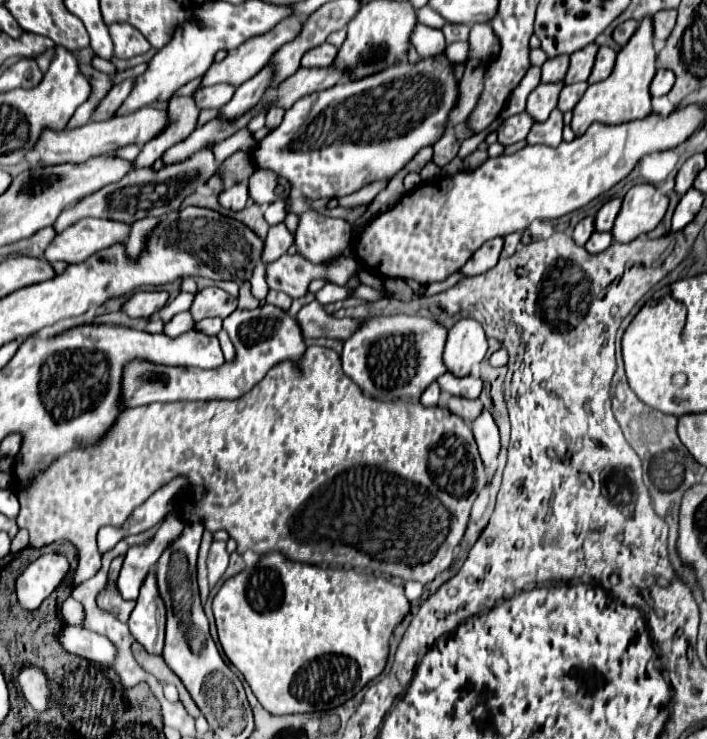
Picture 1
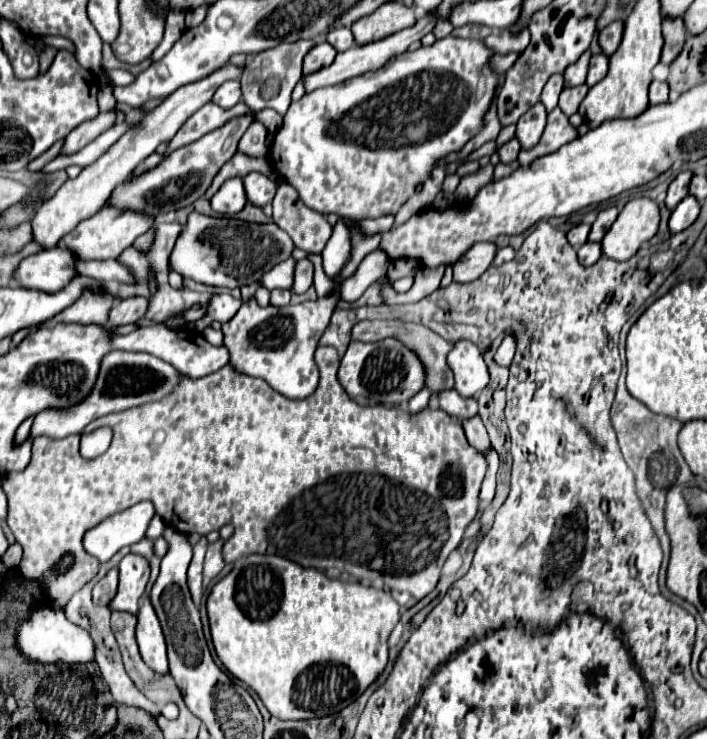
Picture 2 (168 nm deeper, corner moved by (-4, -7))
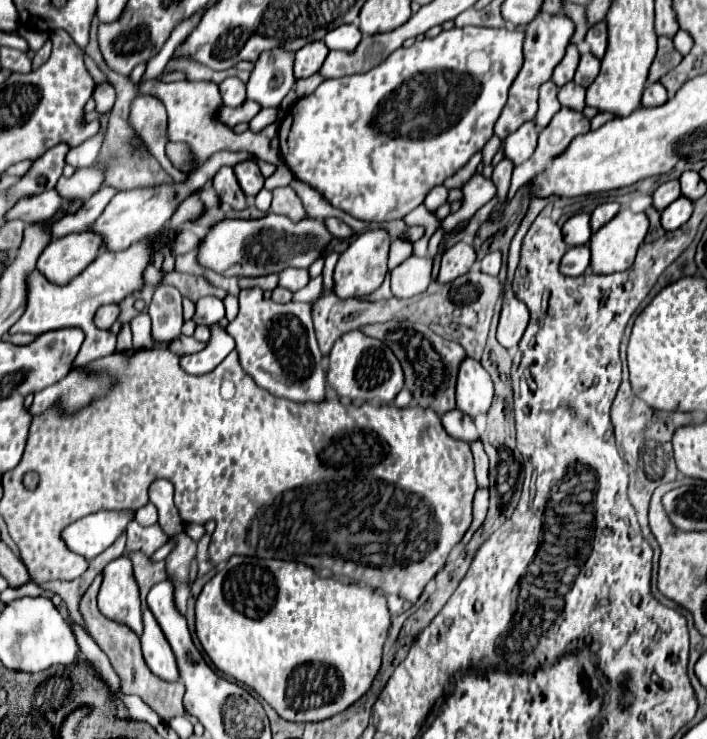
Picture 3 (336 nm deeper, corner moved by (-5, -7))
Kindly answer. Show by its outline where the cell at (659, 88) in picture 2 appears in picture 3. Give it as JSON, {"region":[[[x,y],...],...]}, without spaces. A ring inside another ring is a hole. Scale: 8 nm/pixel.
{"region":[[[654,82],[650,84],[644,94],[642,94],[642,106],[644,108],[654,108],[654,106],[660,106],[668,100],[668,92],[666,88],[660,84],[660,82]]]}

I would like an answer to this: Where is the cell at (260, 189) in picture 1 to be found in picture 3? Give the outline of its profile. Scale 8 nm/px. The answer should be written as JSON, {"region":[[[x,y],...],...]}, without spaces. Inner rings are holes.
{"region":[[[252,160],[238,162],[234,166],[234,174],[236,174],[238,184],[240,184],[240,188],[244,190],[246,196],[256,196],[264,186],[264,176],[262,176],[258,164],[252,162]]]}

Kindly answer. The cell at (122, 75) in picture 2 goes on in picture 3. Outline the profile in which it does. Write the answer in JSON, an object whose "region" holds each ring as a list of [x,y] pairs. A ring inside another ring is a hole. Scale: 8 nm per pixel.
{"region":[[[150,80],[150,82],[144,82],[142,86],[138,86],[138,90],[142,94],[154,94],[164,102],[166,112],[168,112],[168,138],[172,142],[186,142],[196,156],[202,156],[202,160],[206,160],[206,156],[220,152],[220,150],[230,150],[230,152],[248,150],[248,152],[256,154],[260,160],[272,162],[276,166],[284,164],[280,150],[274,150],[270,146],[270,140],[276,136],[276,126],[268,126],[262,132],[250,132],[248,130],[244,134],[234,134],[230,126],[226,126],[218,120],[218,110],[222,106],[218,84],[214,84],[214,82],[190,82],[190,80],[164,84],[160,80]]]}

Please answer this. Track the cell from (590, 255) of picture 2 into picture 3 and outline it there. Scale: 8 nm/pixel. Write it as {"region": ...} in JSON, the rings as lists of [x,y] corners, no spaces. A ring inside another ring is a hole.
{"region":[[[588,246],[568,248],[566,254],[562,256],[562,262],[560,262],[560,270],[566,276],[580,276],[580,274],[584,274],[588,270],[588,266],[590,266]]]}

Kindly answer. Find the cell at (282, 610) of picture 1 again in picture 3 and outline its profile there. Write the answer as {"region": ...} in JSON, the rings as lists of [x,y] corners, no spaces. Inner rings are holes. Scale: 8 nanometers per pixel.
{"region":[[[232,556],[216,574],[212,580],[208,580],[196,600],[196,636],[212,660],[212,664],[224,672],[226,676],[246,684],[254,692],[258,692],[282,718],[290,722],[320,722],[326,718],[332,718],[334,714],[344,712],[348,706],[352,706],[358,698],[362,698],[382,660],[382,646],[388,636],[388,626],[390,626],[390,612],[386,606],[386,598],[374,590],[366,590],[356,584],[344,584],[334,578],[320,578],[314,576],[314,570],[306,564],[298,562],[284,562],[284,560],[260,560],[260,558],[248,558],[248,556]]]}

